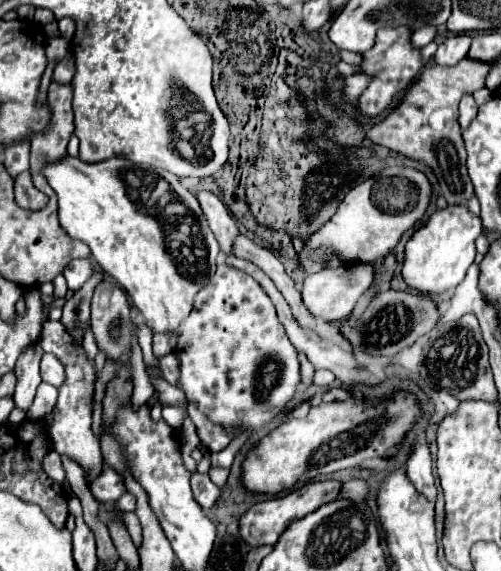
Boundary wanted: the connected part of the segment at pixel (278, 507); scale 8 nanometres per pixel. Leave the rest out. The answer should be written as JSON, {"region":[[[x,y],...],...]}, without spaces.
{"region":[[[318,481],[318,483],[308,483],[308,485],[288,493],[284,497],[274,497],[274,499],[256,503],[242,515],[242,519],[240,519],[240,535],[244,535],[244,541],[250,543],[250,547],[274,545],[292,521],[298,521],[304,515],[318,509],[320,505],[338,499],[340,497],[340,487],[342,487],[340,481]]]}

